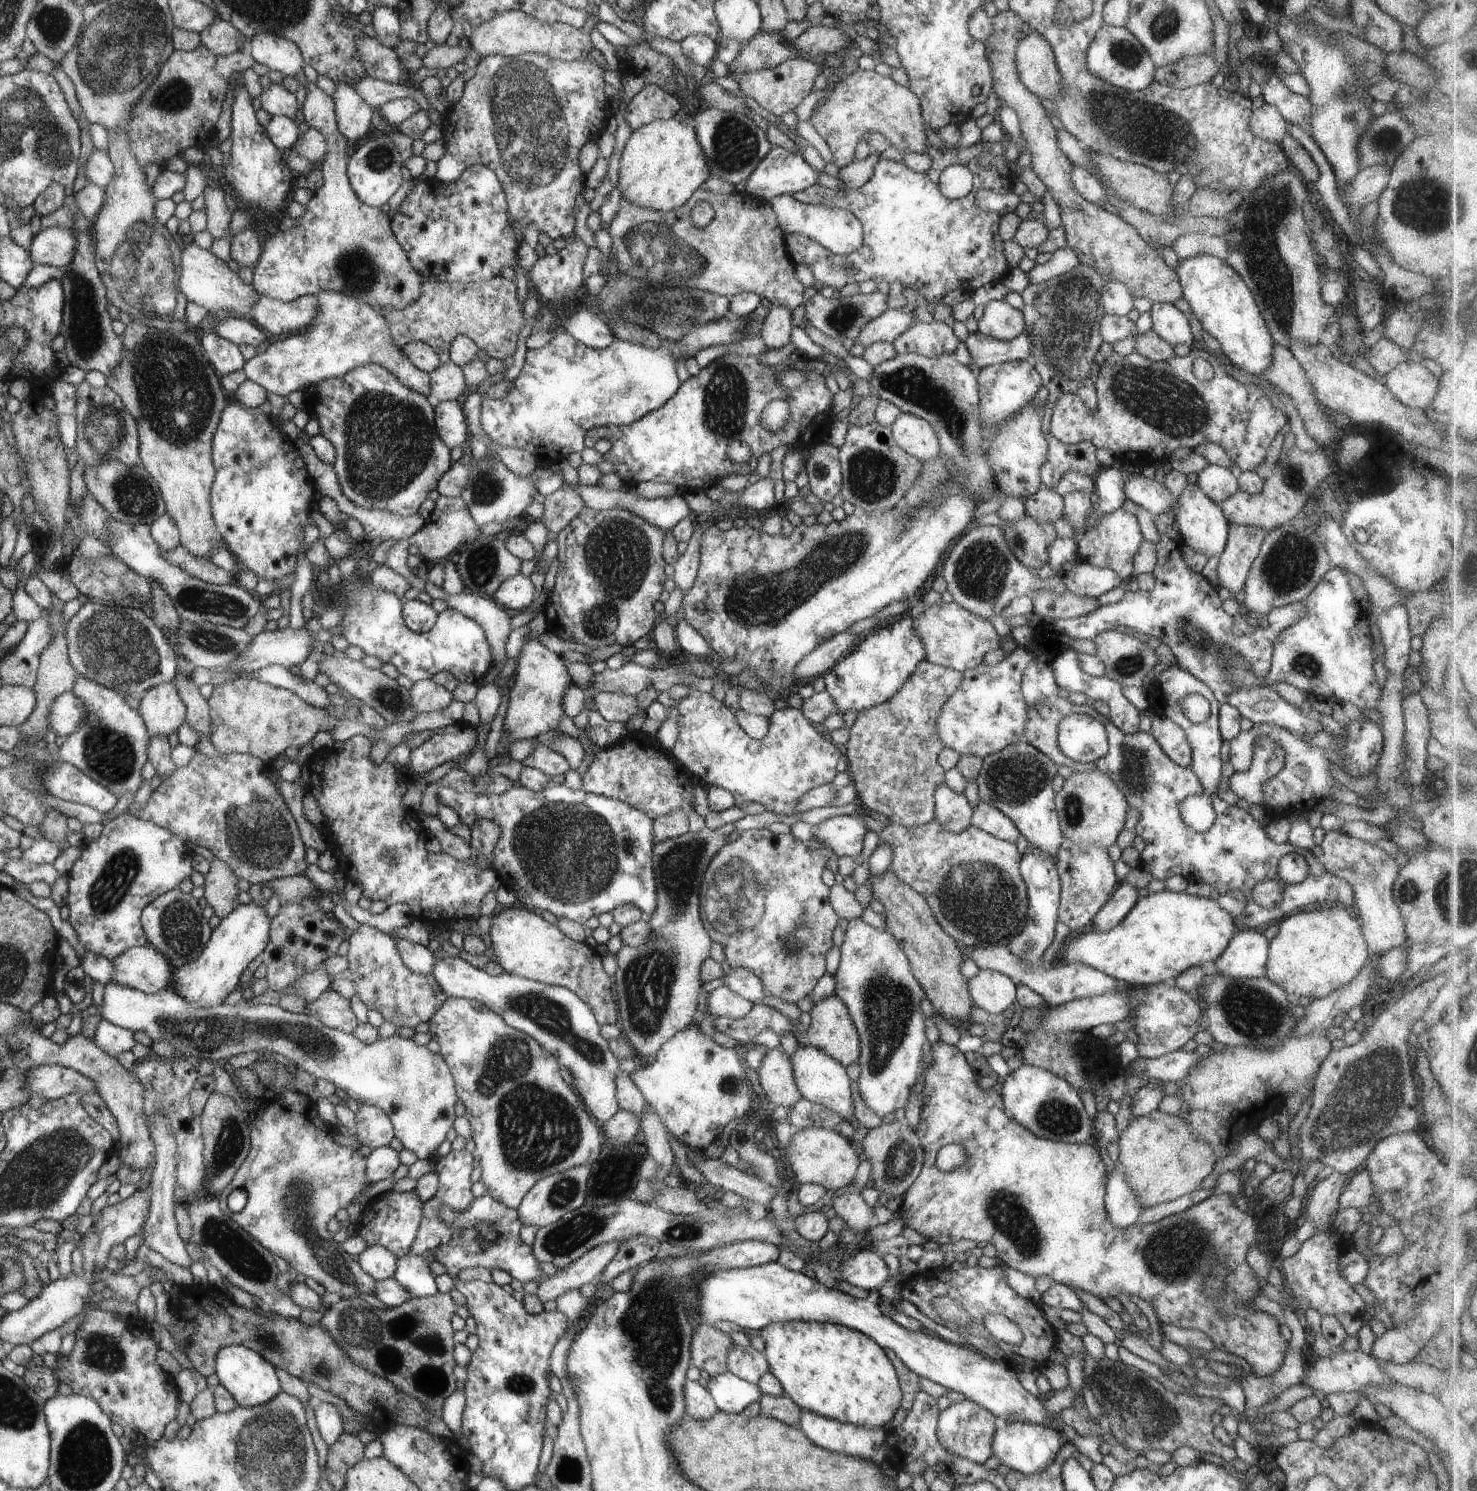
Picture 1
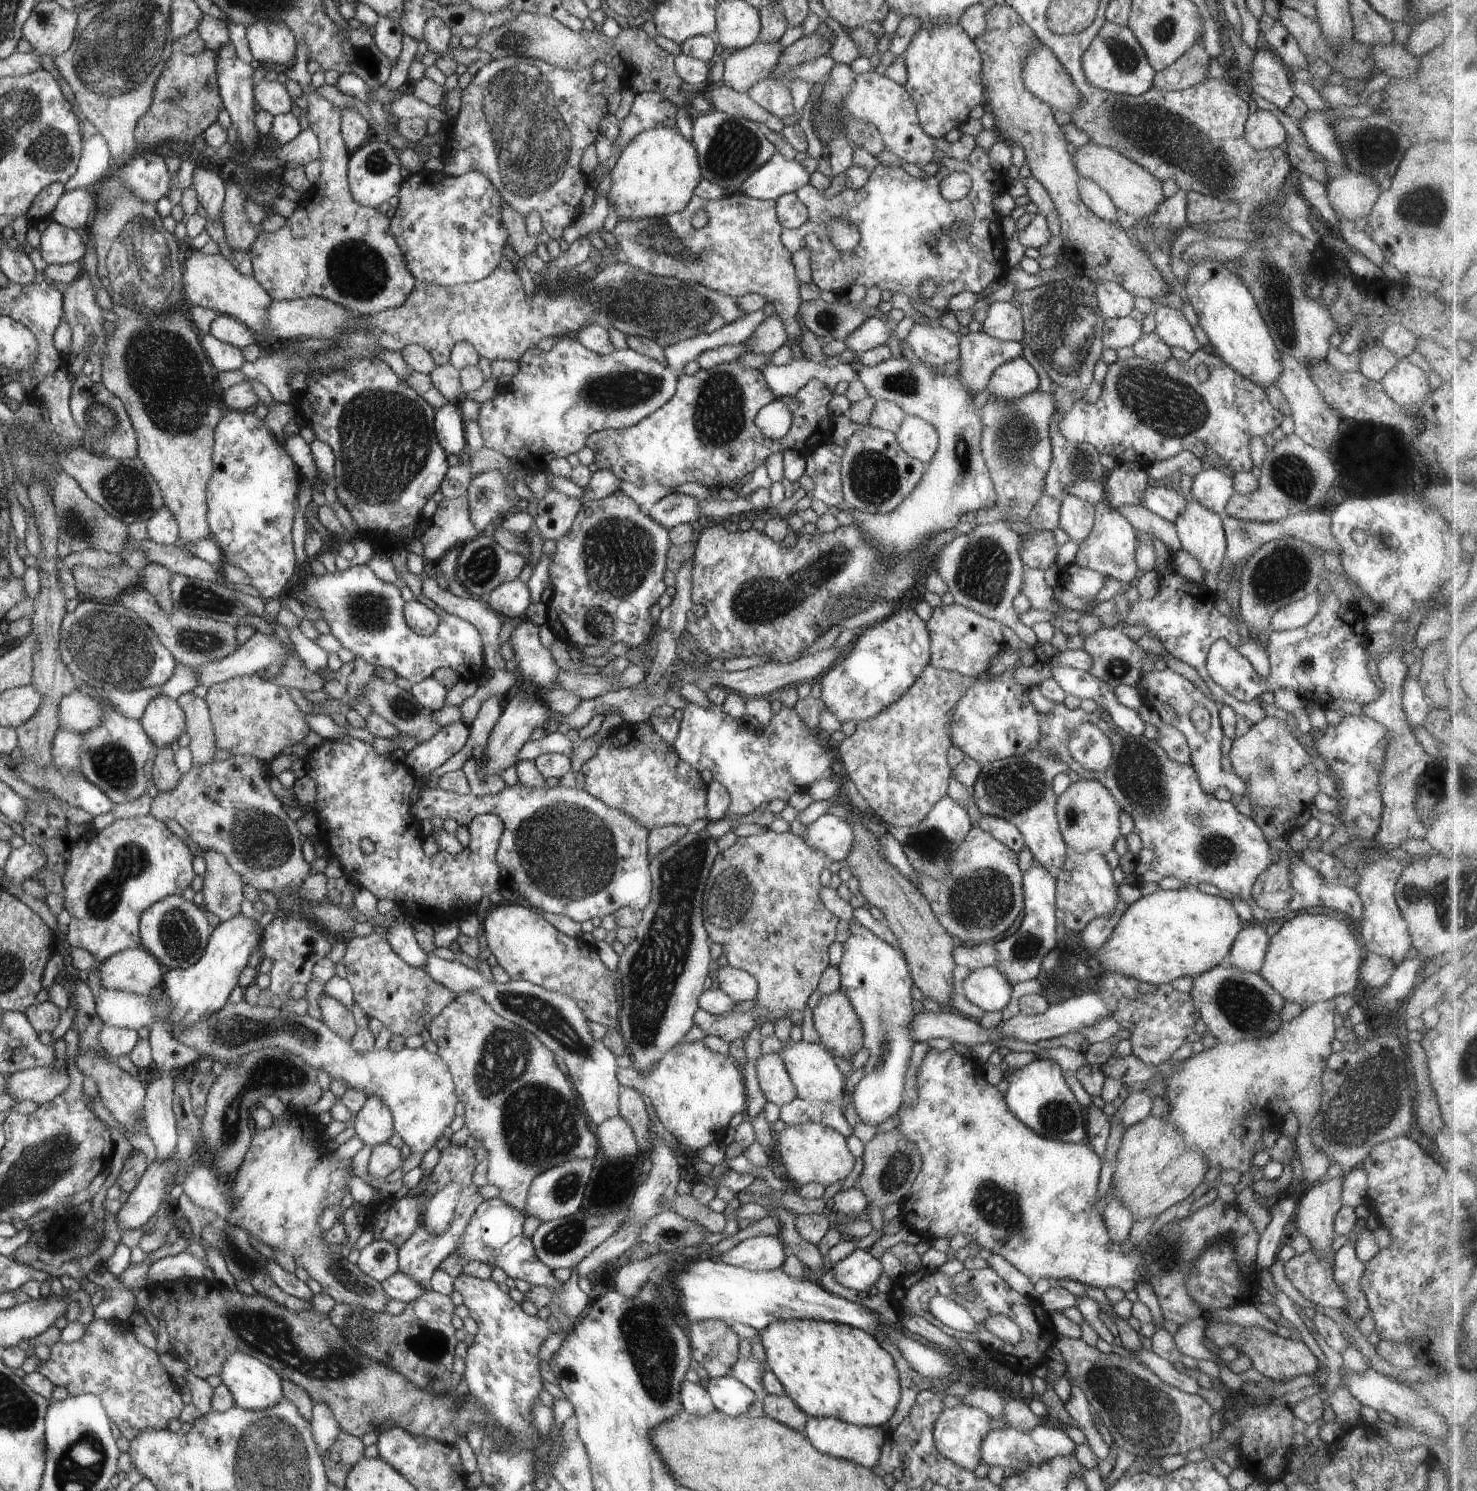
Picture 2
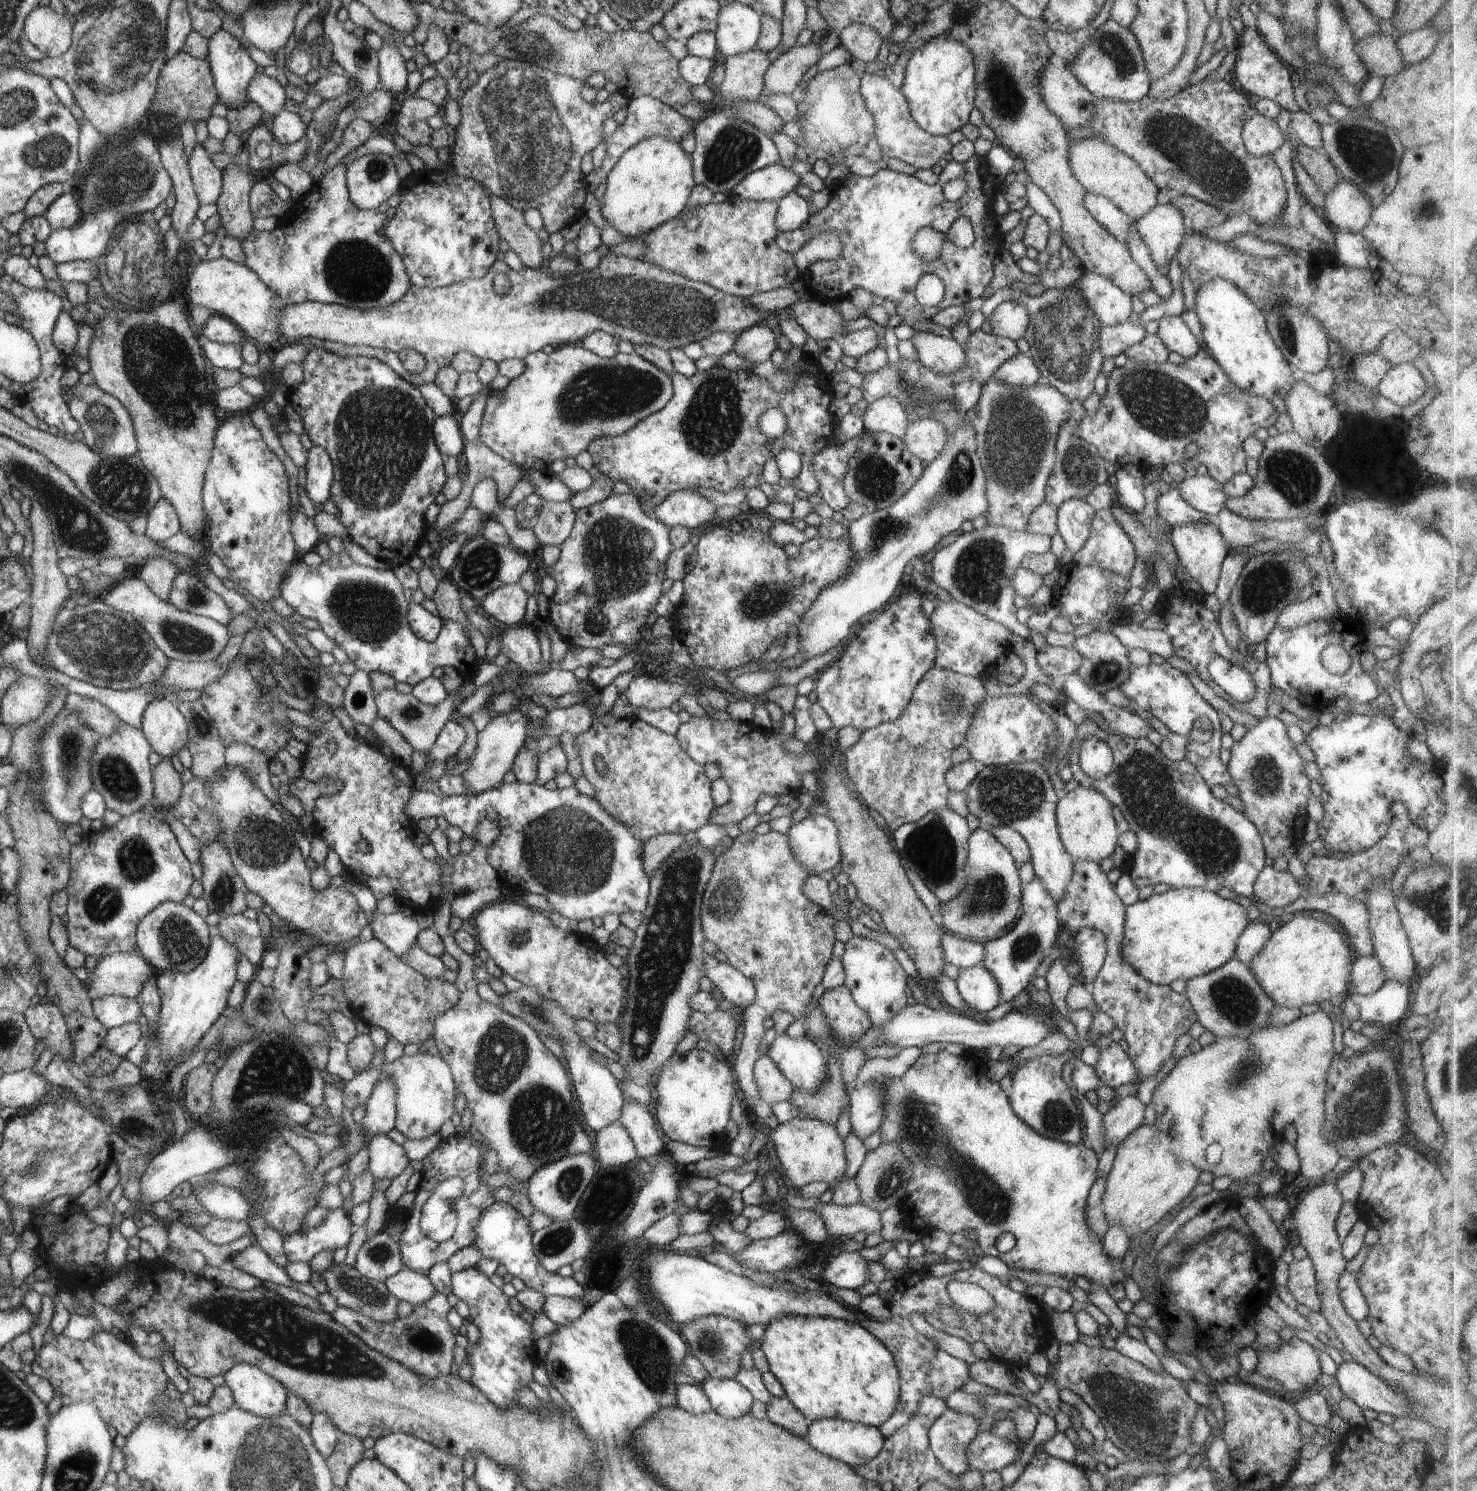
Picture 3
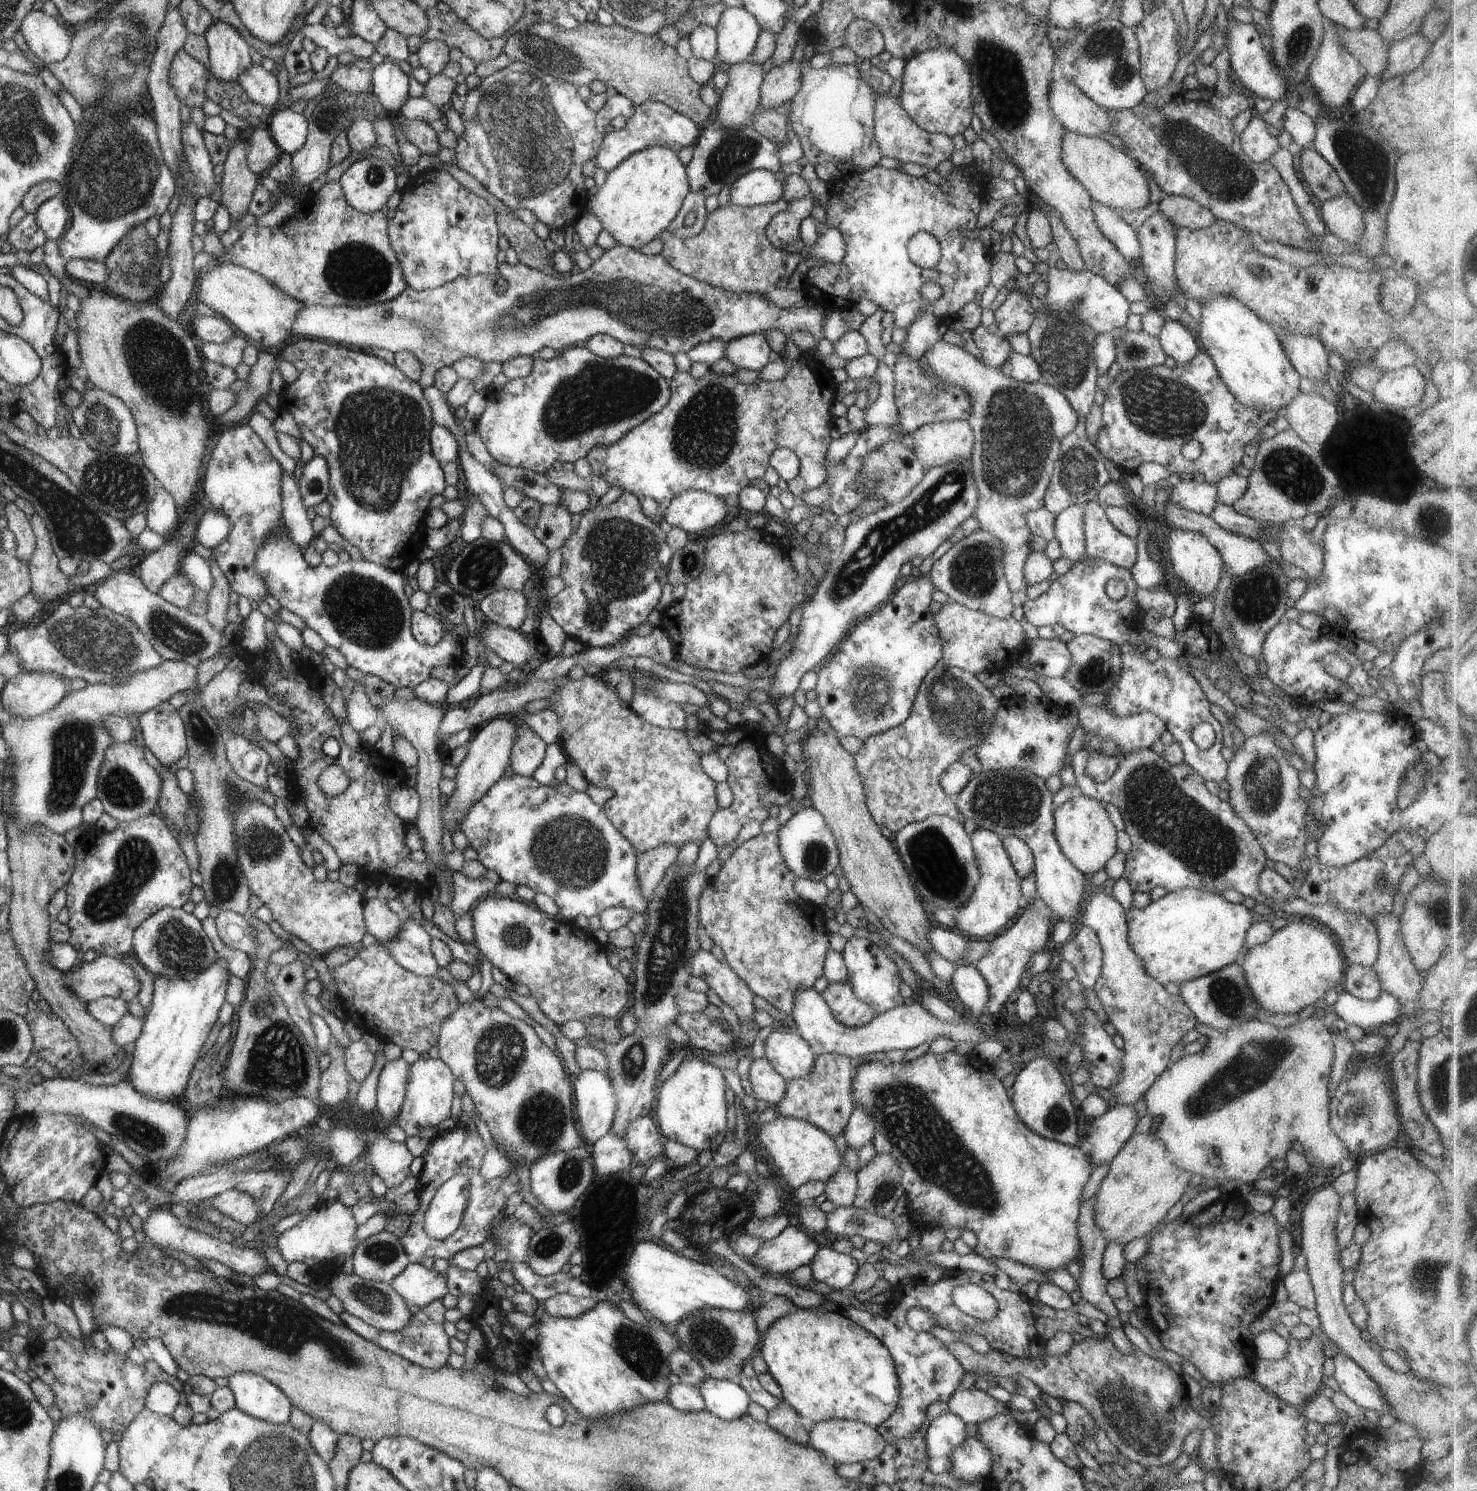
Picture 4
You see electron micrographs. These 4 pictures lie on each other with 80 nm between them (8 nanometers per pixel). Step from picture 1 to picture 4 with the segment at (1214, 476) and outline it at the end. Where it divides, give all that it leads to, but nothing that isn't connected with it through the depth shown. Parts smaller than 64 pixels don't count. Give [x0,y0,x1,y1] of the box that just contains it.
[1169,479,1219,516]

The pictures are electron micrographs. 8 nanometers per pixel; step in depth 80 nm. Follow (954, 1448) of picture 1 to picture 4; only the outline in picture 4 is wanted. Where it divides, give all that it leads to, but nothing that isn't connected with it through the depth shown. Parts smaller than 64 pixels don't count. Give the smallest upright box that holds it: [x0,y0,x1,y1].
[925,1413,968,1474]

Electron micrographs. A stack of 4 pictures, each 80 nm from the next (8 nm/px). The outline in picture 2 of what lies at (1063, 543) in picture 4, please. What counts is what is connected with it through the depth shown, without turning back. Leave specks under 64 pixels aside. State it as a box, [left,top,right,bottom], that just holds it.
[1059,494,1095,545]

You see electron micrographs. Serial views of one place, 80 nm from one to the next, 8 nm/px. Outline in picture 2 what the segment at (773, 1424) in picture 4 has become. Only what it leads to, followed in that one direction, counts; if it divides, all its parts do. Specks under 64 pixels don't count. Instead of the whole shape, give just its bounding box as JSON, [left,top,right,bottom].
[762,1394,809,1432]

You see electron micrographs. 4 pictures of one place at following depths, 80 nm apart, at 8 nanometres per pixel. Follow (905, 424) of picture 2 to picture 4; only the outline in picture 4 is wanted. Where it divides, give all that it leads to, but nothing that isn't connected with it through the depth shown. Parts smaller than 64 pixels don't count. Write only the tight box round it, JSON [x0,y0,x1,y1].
[912,422,975,468]

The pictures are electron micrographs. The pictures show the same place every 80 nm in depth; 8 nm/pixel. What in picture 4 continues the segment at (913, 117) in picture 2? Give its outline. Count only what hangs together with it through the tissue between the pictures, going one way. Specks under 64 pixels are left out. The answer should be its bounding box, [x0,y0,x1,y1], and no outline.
[865,76,954,171]

